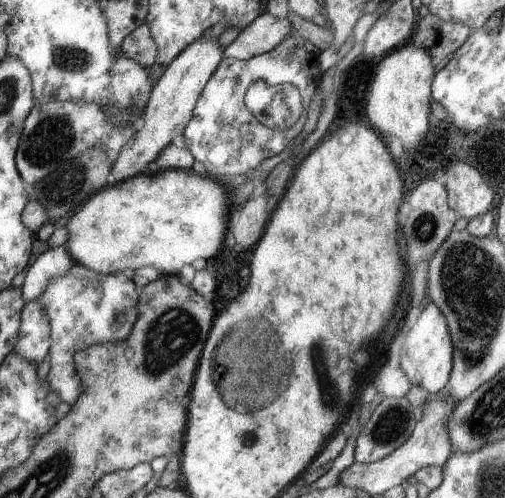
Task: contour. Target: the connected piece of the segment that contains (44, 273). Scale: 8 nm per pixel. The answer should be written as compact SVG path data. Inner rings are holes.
M66 244L50 248L30 265L21 285L25 303L39 298L53 278L63 278L78 263Z

